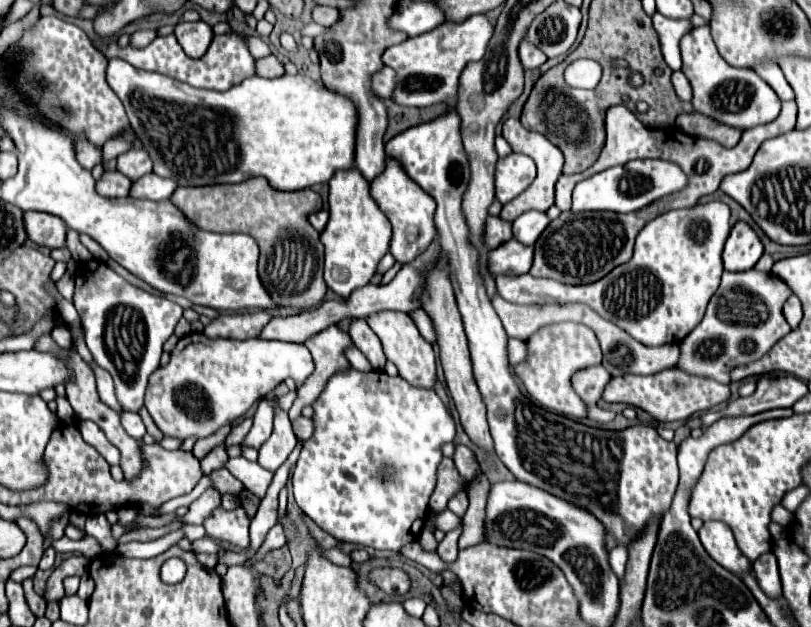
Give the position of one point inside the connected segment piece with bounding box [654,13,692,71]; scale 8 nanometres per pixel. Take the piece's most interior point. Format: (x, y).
(670, 31)

